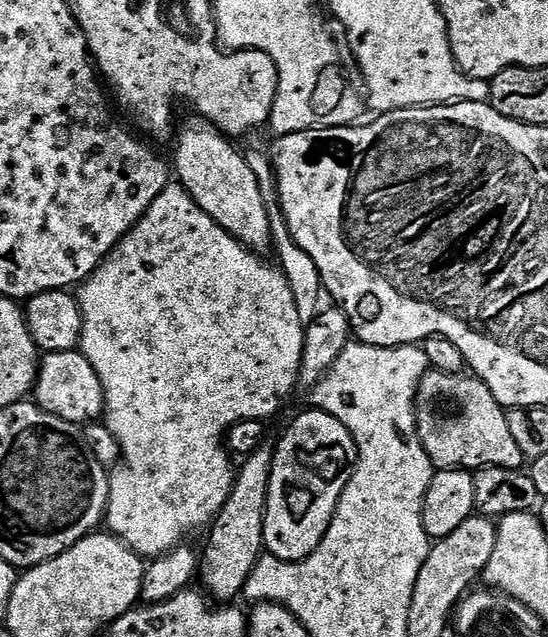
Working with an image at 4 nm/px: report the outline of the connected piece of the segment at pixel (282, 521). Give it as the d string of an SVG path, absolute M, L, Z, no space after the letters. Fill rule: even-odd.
M316 408L305 410L285 430L281 443L273 450L273 467L271 480L267 492L267 508L265 509L265 544L269 550L281 561L281 564L296 564L311 556L315 548L323 540L327 528L333 519L335 508L343 496L343 488L353 475L357 466L357 445L347 428L335 420L327 412Z

